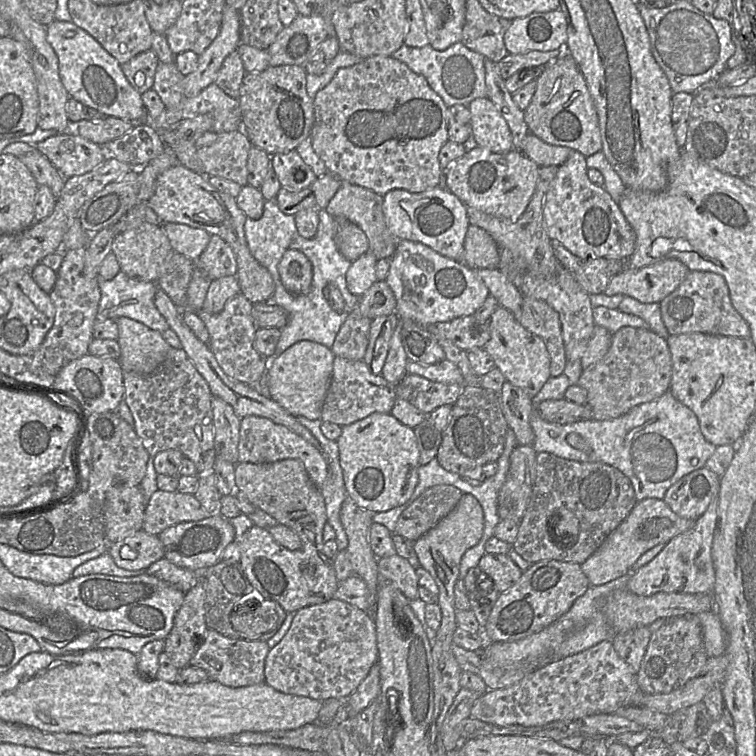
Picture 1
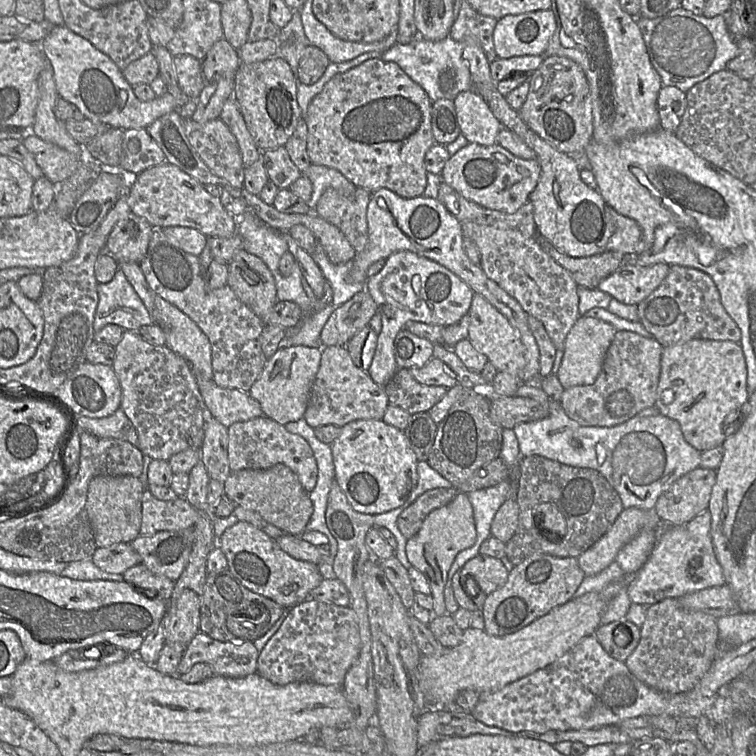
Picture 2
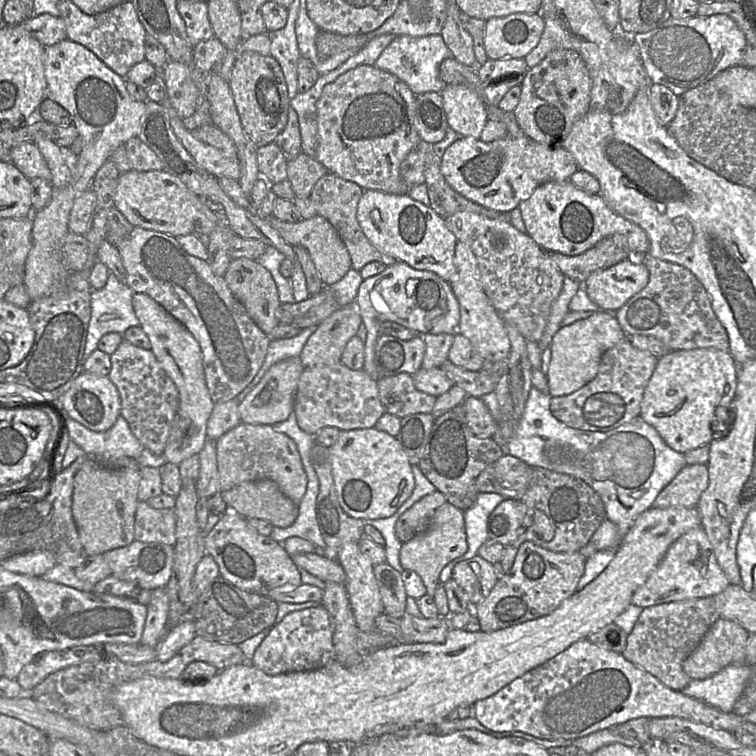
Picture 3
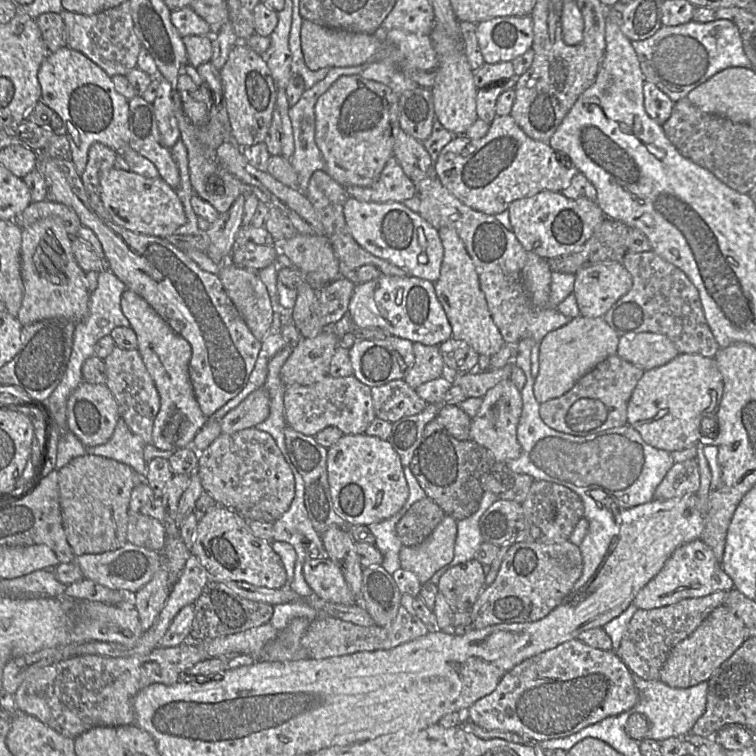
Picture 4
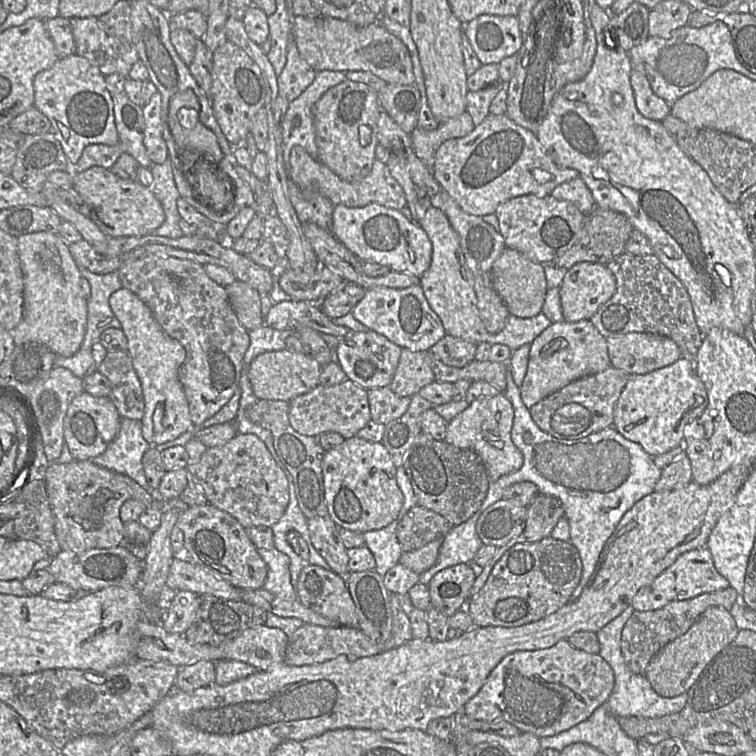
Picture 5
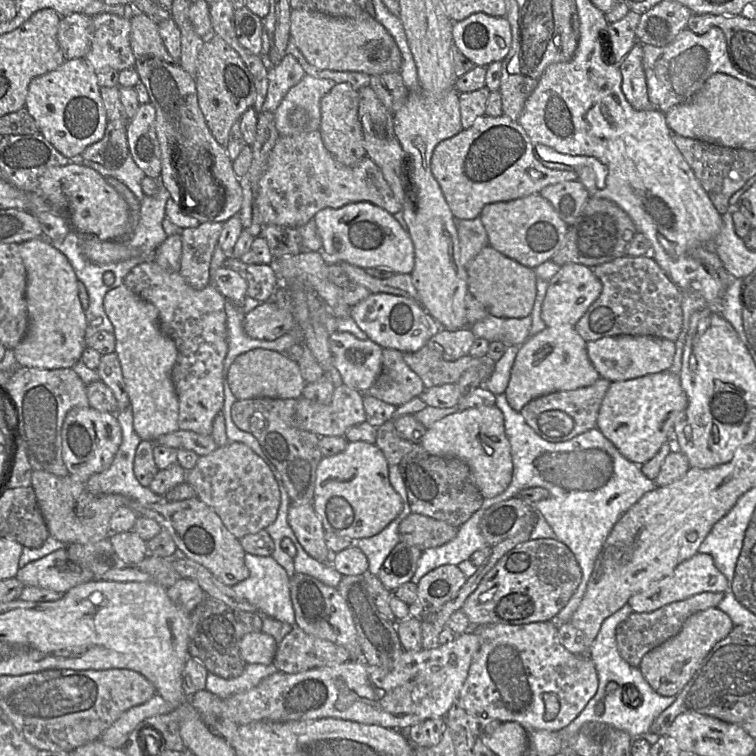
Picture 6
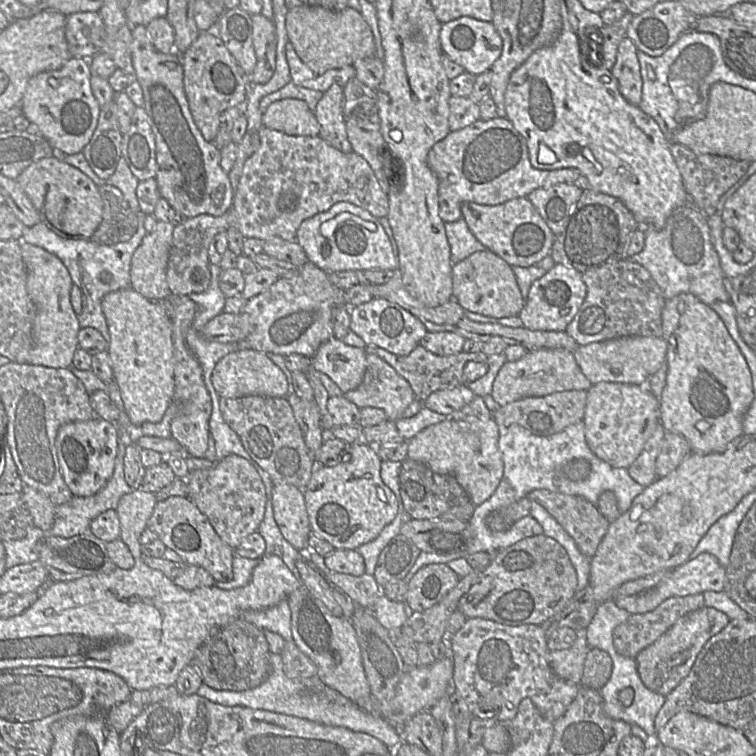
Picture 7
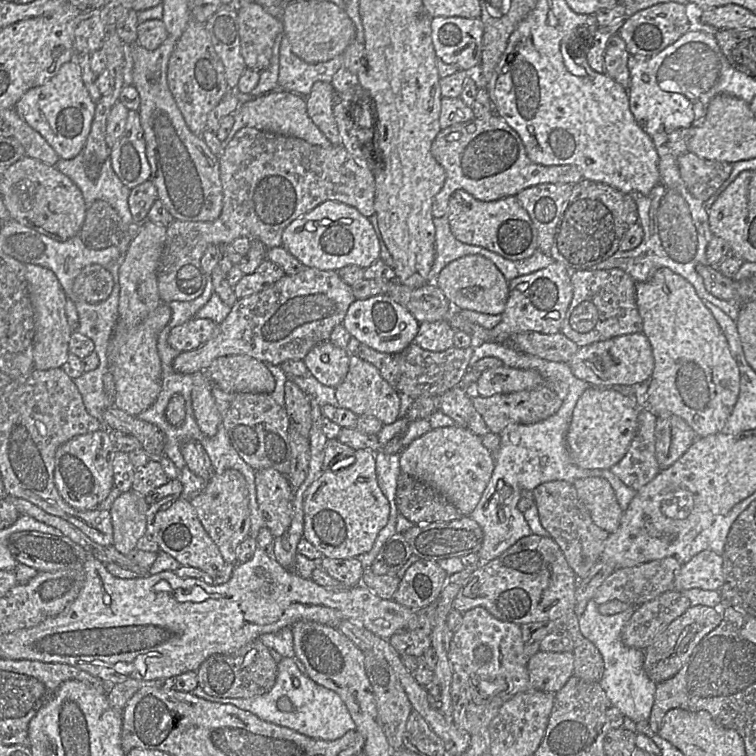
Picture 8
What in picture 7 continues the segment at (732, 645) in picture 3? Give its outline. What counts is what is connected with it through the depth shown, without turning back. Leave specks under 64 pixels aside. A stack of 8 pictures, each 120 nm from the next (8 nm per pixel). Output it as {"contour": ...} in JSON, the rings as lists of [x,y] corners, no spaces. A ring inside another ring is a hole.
{"contour":[[[706,606],[679,618],[667,632],[640,651],[635,658],[644,685],[661,695],[669,694],[689,674],[706,642],[724,629],[729,621],[725,613]]]}

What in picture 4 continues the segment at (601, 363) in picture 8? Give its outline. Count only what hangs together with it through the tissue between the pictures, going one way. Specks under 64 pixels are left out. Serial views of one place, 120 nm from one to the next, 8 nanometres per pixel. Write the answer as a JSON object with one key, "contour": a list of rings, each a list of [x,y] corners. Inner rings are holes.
{"contour":[[[641,332],[635,336],[621,336],[616,354],[636,367],[649,371],[667,364],[680,353],[666,335]]]}

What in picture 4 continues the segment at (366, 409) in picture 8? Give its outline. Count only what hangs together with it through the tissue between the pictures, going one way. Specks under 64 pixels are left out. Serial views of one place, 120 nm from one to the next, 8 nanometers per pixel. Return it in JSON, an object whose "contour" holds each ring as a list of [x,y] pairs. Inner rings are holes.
{"contour":[[[413,343],[415,362],[403,378],[413,389],[421,384],[447,375],[439,346]]]}

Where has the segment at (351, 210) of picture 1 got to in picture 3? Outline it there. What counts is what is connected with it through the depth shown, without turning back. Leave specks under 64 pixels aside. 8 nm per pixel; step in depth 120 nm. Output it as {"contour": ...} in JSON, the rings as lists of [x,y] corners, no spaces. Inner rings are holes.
{"contour":[[[302,153],[287,162],[287,181],[298,198],[309,198],[315,183],[326,173],[326,168],[314,157]]]}

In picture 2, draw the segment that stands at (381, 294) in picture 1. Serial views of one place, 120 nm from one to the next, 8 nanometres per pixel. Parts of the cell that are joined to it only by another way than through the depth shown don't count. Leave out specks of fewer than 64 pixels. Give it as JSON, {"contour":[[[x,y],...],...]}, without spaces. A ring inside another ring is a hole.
{"contour":[[[366,289],[336,308],[321,334],[322,347],[346,346],[349,340],[378,312],[378,307]]]}

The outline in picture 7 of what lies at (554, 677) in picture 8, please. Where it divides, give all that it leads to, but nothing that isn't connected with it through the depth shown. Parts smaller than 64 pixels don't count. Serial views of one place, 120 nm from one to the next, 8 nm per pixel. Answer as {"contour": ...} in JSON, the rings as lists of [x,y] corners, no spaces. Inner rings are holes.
{"contour":[[[586,629],[577,631],[577,634],[578,637],[570,648],[550,651],[549,663],[558,677],[575,684],[581,684],[589,645]]]}

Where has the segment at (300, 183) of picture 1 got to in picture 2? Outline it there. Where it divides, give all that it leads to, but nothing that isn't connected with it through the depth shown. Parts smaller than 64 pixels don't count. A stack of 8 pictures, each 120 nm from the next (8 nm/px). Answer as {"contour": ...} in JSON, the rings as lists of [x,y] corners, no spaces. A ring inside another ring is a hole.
{"contour":[[[284,147],[261,151],[268,180],[279,190],[288,189],[289,186],[302,176],[302,173],[291,161]]]}

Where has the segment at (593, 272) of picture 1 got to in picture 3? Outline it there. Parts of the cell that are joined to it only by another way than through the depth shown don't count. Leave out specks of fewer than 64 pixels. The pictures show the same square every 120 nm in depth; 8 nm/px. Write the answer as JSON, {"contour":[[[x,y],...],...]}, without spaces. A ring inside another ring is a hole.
{"contour":[[[621,234],[607,236],[587,251],[575,256],[553,251],[545,252],[565,277],[579,283],[583,283],[591,273],[613,266],[632,254],[625,237]]]}

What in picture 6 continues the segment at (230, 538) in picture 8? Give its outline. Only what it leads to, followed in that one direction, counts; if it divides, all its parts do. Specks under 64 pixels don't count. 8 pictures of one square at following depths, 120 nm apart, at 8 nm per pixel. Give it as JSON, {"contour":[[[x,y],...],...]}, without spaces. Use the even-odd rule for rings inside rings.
{"contour":[[[228,442],[199,457],[197,464],[187,471],[186,482],[195,489],[197,498],[211,507],[238,539],[265,529],[277,518],[281,493],[274,472],[246,444]]]}

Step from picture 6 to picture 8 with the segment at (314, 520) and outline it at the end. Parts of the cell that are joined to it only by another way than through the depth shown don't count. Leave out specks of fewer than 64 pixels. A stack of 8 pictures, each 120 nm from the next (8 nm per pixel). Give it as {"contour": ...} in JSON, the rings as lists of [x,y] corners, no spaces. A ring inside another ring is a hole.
{"contour":[[[273,468],[256,470],[255,486],[257,503],[267,528],[274,537],[281,536],[291,523],[295,489],[287,476]]]}

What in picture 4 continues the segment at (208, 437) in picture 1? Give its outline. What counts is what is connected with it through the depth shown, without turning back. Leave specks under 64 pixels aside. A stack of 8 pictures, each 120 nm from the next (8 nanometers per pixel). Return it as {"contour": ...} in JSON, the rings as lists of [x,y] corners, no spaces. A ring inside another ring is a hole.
{"contour":[[[115,346],[104,359],[104,363],[106,385],[118,404],[119,416],[124,419],[134,434],[142,438],[145,444],[152,443],[153,423],[160,409],[160,397],[139,351]]]}

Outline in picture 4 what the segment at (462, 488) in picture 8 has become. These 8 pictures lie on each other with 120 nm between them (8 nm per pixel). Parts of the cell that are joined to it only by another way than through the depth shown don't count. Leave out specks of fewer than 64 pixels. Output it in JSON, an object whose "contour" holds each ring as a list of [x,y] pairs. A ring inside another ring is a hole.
{"contour":[[[505,379],[489,389],[482,397],[482,404],[471,420],[470,440],[488,449],[496,462],[518,459],[522,448],[517,440],[517,427],[522,414],[521,390],[510,379]]]}

